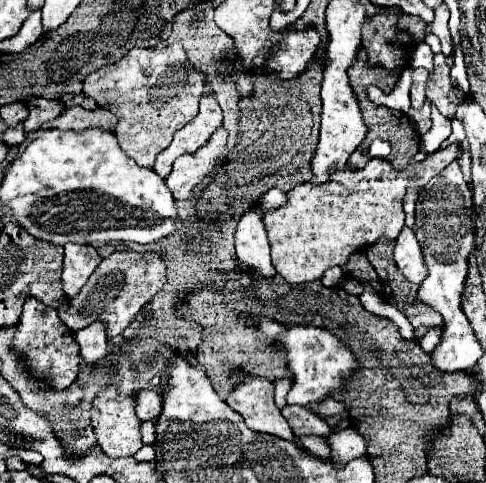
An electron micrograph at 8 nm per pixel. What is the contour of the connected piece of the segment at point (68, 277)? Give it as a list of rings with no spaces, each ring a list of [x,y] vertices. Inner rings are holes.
[[[67,243],[65,245],[65,261],[63,261],[63,291],[71,299],[79,293],[79,289],[87,283],[101,257],[91,245]]]

